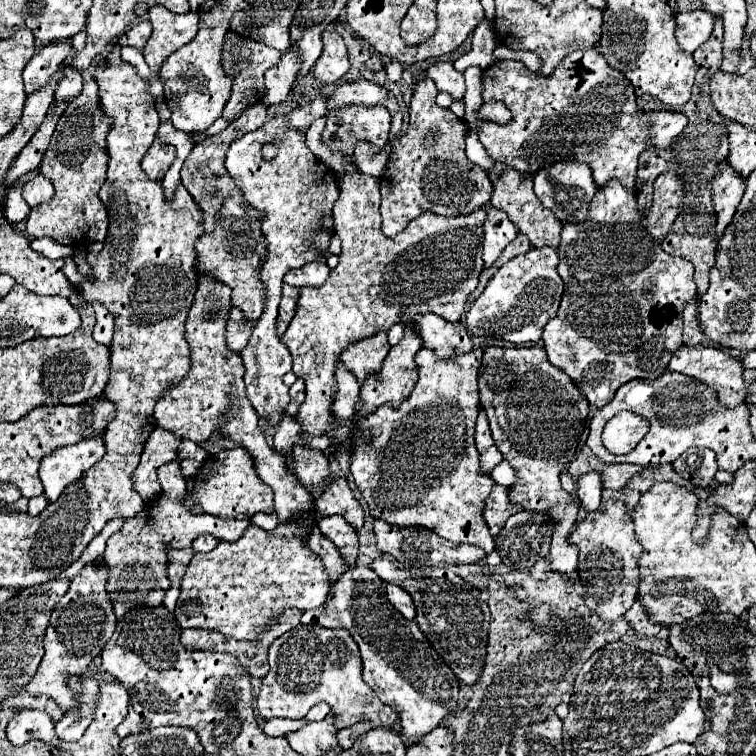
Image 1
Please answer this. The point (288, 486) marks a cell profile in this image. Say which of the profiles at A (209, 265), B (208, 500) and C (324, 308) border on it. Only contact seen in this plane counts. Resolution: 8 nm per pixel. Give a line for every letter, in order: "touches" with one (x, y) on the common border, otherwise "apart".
A: touches (222, 284)
B: touches (257, 474)
C: touches (300, 484)

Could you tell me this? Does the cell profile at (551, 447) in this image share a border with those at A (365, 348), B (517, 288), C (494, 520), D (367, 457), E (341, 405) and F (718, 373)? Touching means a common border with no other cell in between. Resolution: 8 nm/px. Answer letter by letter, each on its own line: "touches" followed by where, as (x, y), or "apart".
A: apart
B: touches (526, 344)
C: touches (512, 500)
D: touches (477, 380)
E: apart
F: apart

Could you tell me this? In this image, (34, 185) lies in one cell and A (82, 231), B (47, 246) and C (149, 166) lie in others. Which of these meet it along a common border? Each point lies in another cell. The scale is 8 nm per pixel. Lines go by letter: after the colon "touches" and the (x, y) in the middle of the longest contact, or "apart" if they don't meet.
A: touches (52, 186)
B: apart
C: apart

